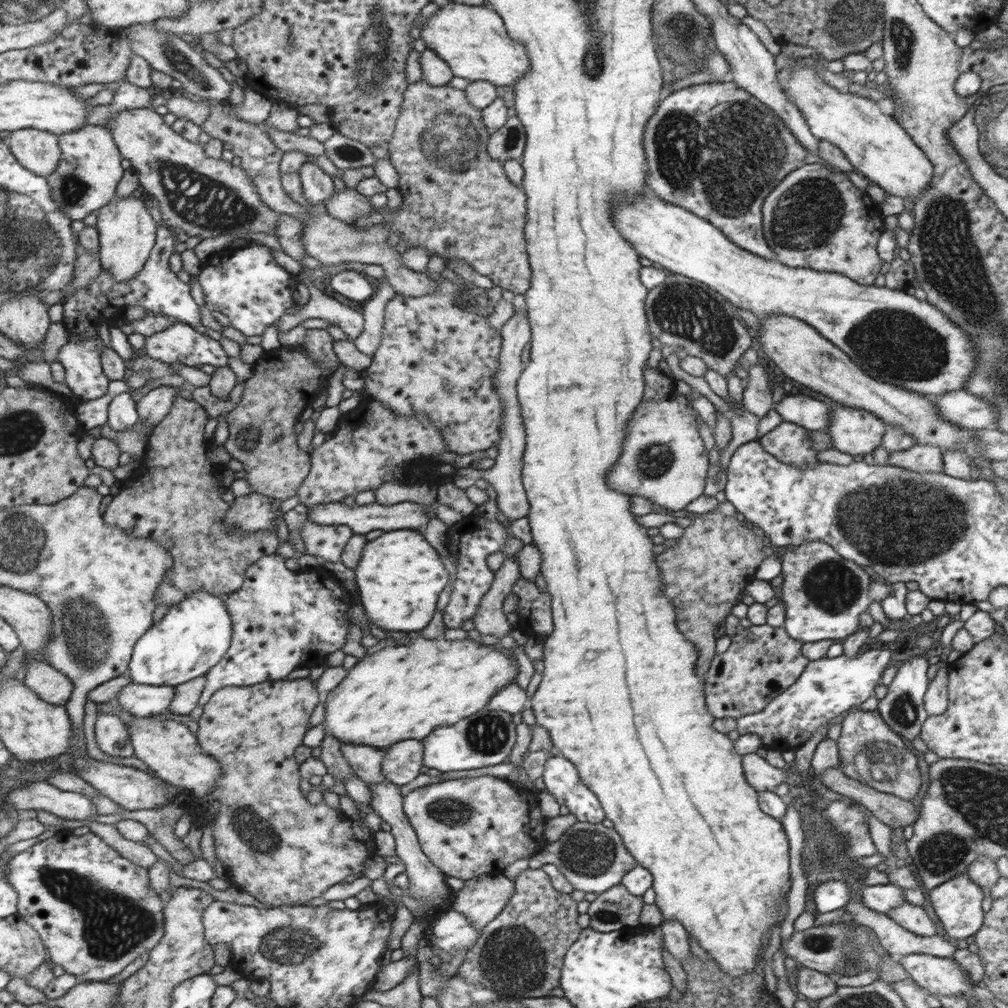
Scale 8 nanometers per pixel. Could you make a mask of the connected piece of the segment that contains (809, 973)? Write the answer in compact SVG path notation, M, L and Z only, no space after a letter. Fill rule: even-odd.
M801 967L796 978L797 992L812 1003L836 991L835 978L811 968Z

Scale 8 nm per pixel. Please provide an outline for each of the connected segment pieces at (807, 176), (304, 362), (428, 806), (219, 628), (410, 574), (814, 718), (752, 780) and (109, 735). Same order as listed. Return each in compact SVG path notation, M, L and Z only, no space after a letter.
M819 163L802 165L789 176L785 176L785 180L777 184L777 188L773 188L773 196L765 200L765 208L761 207L760 212L765 212L764 240L769 240L769 244L773 244L773 253L777 252L775 259L781 264L789 265L791 268L836 272L857 281L857 284L873 285L873 280L881 268L881 259L877 258L876 252L877 236L883 232L881 210L875 204L873 212L871 198L865 196L863 191L859 192L847 180L845 174L827 170Z
M309 329L306 331L306 338L302 345L294 345L292 349L286 349L284 346L280 346L278 349L273 351L263 352L263 355L257 362L253 363L253 374L244 382L244 391L243 395L240 398L240 402L236 404L234 409L231 409L226 415L228 420L228 425L230 428L229 438L224 446L224 450L229 453L231 459L236 459L243 463L245 466L244 470L246 472L246 480L257 493L265 494L272 498L277 498L278 500L289 500L293 496L298 496L298 490L300 486L304 483L304 480L307 478L307 475L312 470L312 455L304 450L300 449L300 446L297 446L297 435L295 435L295 426L297 422L301 420L302 412L311 406L311 403L319 397L319 389L323 386L327 389L328 378L336 371L336 368L340 366L339 358L333 352L333 336L327 332L325 329Z
M491 776L474 778L445 779L428 782L413 789L402 798L404 815L415 830L420 849L428 860L444 874L459 880L469 880L479 875L501 873L511 862L519 858L529 858L545 846L543 840L543 818L535 804L535 798L519 787L513 788L503 779Z
M195 592L187 600L169 608L159 624L153 626L135 646L129 674L135 684L177 687L207 676L231 649L233 620L223 602L226 596Z
M401 529L383 531L379 538L363 545L355 579L369 620L385 630L409 633L425 628L431 620L437 596L447 584L447 572L421 532Z
M882 647L867 650L853 658L841 654L836 658L809 661L796 682L773 698L763 711L735 719L735 730L739 735L755 734L762 742L761 746L767 750L793 751L807 742L821 726L833 724L835 716L853 706L859 706L869 696L873 696L873 688L877 686L889 658L891 652Z
M756 753L744 755L744 775L748 783L754 789L759 791L773 791L775 786L781 782L786 782L789 787L797 783L792 775L786 773L785 769L771 766L764 758L759 757Z
M99 714L95 731L96 743L103 753L121 758L135 754L129 728L117 714Z

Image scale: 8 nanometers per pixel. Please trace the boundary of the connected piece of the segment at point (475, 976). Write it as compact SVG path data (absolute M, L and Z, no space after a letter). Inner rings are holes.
M527 868L512 883L513 894L502 911L480 930L479 938L464 954L456 975L465 982L500 992L505 1000L514 1003L522 998L546 997L549 990L560 985L563 954L579 938L581 928L575 924L579 919L570 893L554 889L548 874L540 868ZM521 916L533 916L539 922L517 922Z

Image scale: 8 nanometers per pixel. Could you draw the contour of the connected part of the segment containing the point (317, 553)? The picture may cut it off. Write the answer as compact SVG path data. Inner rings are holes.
M307 519L301 529L306 554L329 562L342 562L343 551L354 533L346 524L327 526L311 519Z

